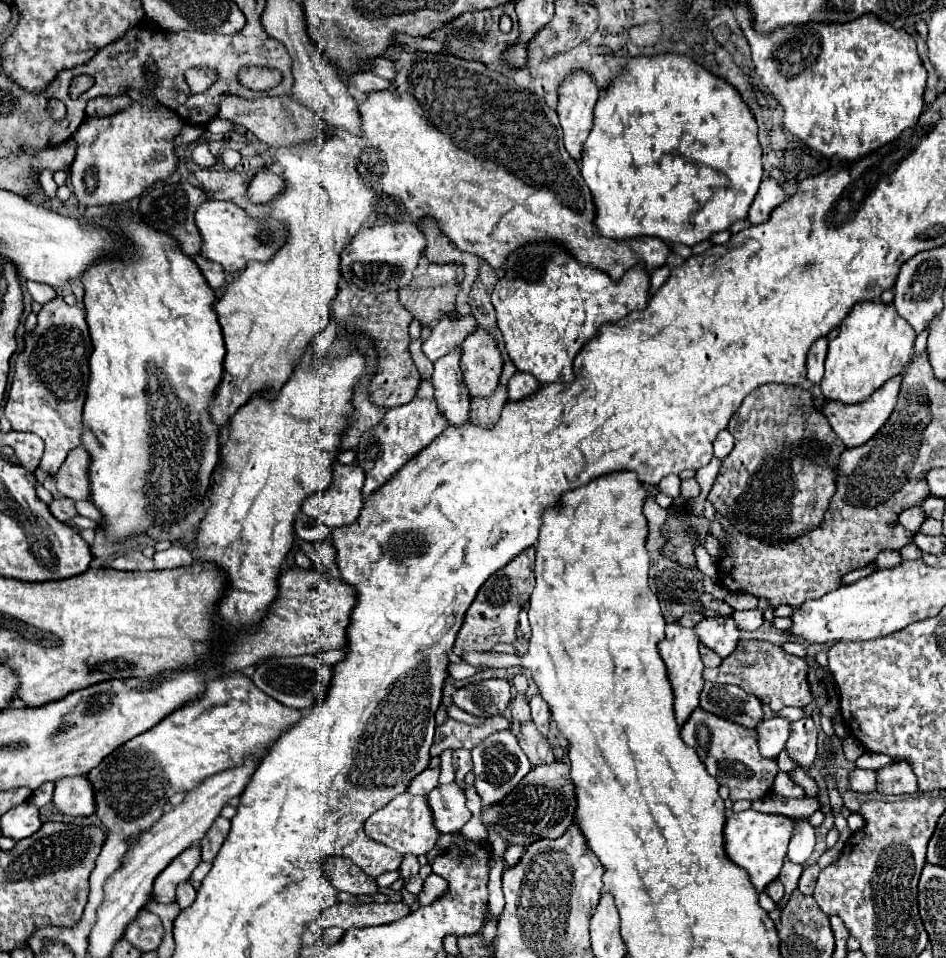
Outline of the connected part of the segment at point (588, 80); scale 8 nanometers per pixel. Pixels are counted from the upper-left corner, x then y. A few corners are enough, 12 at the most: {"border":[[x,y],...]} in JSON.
{"border":[[586,73],[558,89],[564,145],[580,161],[598,89]]}

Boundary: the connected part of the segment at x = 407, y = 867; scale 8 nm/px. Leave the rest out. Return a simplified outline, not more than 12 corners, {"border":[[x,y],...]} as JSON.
{"border":[[404,857],[400,875],[404,881],[418,875],[418,859]]}

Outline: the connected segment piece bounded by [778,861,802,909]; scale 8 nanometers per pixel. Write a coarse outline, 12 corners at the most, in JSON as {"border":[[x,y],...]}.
{"border":[[784,861],[778,879],[786,887],[778,909],[786,905],[790,893],[798,887],[800,865]]}

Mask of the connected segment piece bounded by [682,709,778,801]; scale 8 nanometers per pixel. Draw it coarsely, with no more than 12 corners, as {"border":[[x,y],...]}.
{"border":[[702,709],[682,725],[732,801],[756,801],[778,767],[756,733]]}

